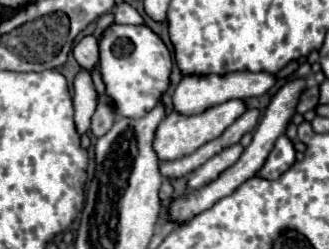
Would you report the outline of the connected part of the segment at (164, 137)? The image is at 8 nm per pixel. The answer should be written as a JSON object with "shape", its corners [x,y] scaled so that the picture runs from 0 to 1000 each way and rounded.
{"shape":[[[702,398],[690,414],[653,422],[653,430],[629,438],[629,446],[617,446],[611,462],[587,462],[587,470],[520,454],[477,510],[477,534],[471,534],[471,558],[465,558],[465,606],[477,614],[477,631],[489,647],[538,647],[538,639],[556,639],[562,622],[593,614],[611,582],[635,574],[641,558],[660,558],[739,454],[745,454],[745,422],[726,398]]]}

